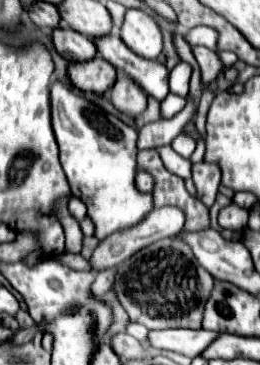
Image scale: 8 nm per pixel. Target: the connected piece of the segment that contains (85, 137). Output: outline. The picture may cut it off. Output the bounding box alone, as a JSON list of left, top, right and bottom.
[51,82,151,240]

